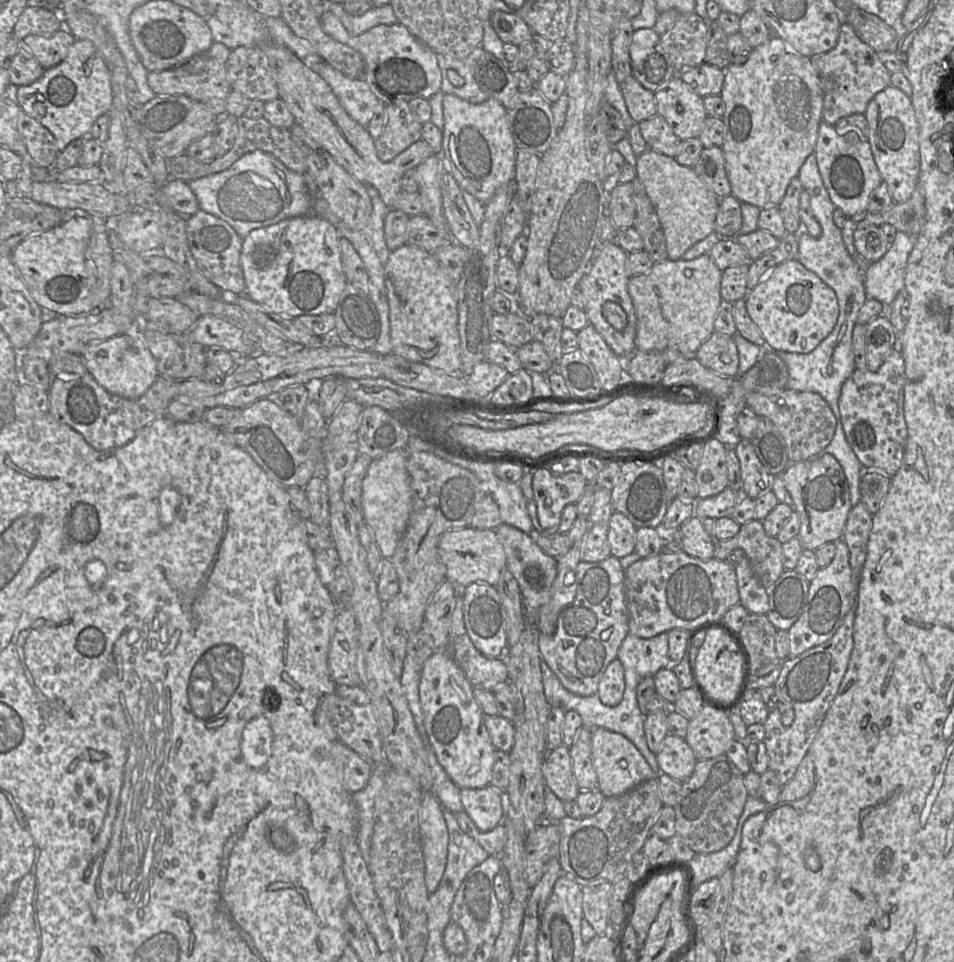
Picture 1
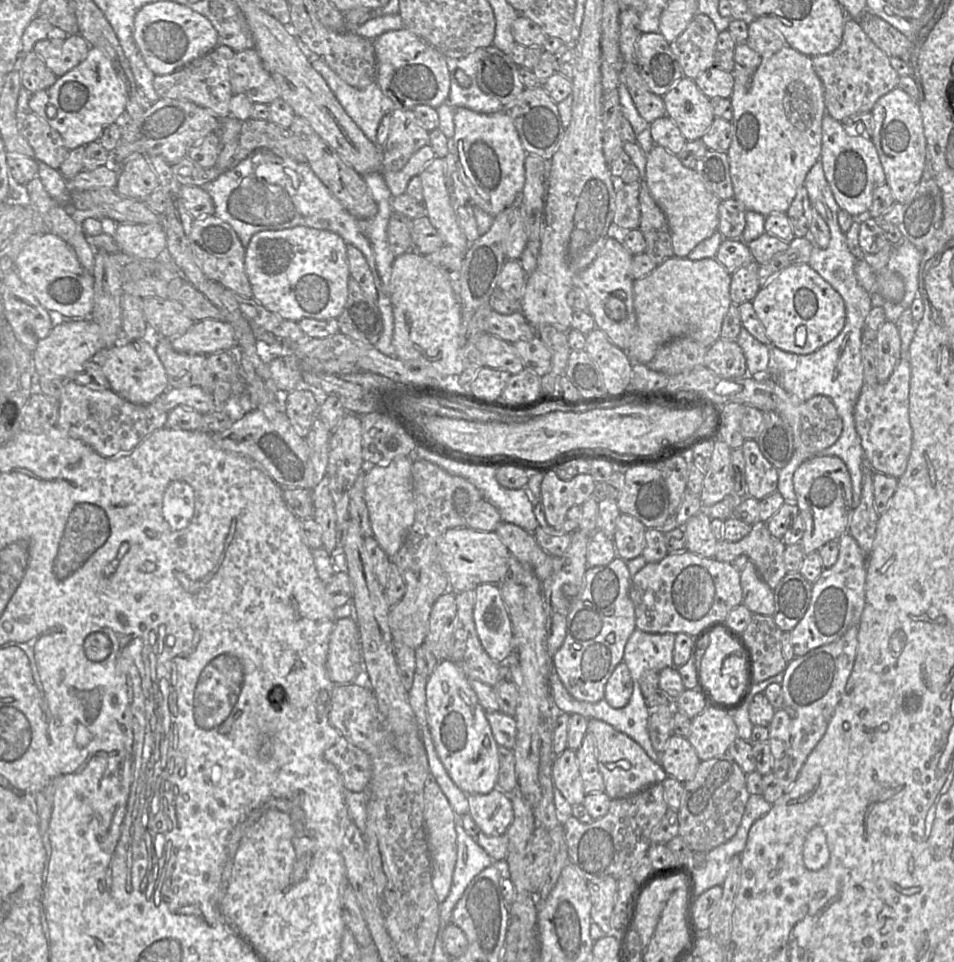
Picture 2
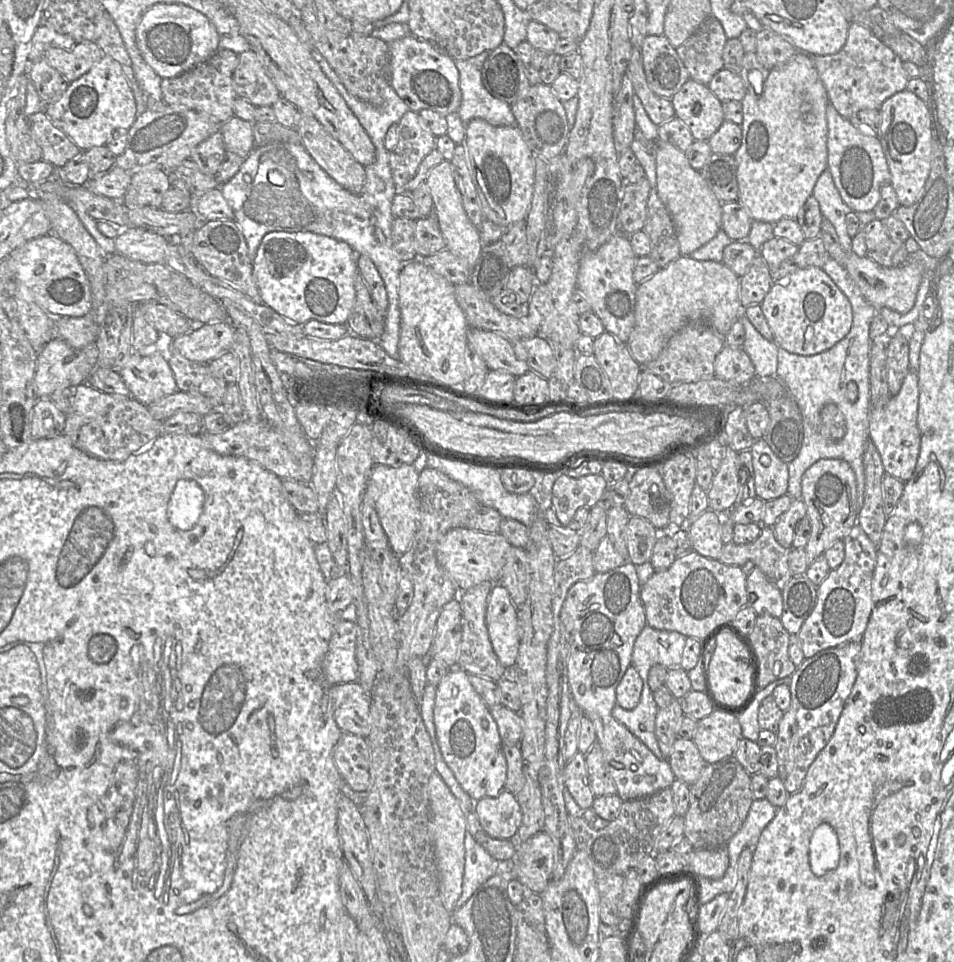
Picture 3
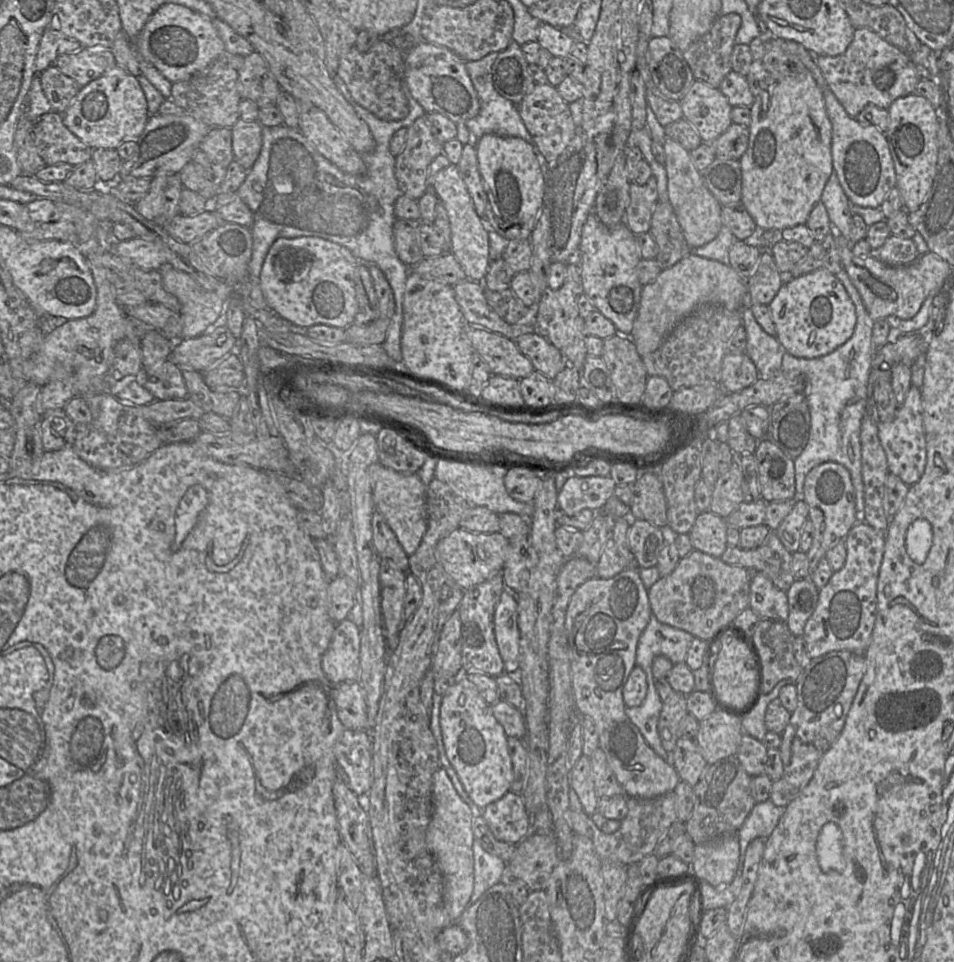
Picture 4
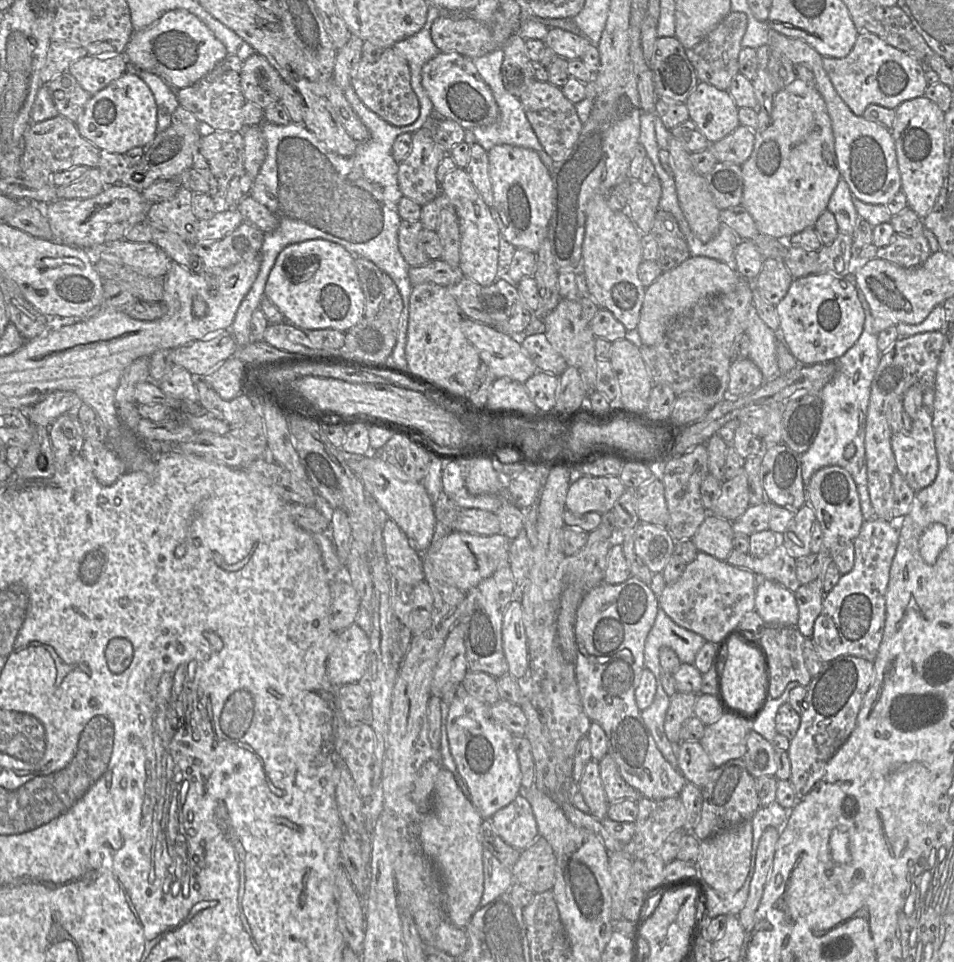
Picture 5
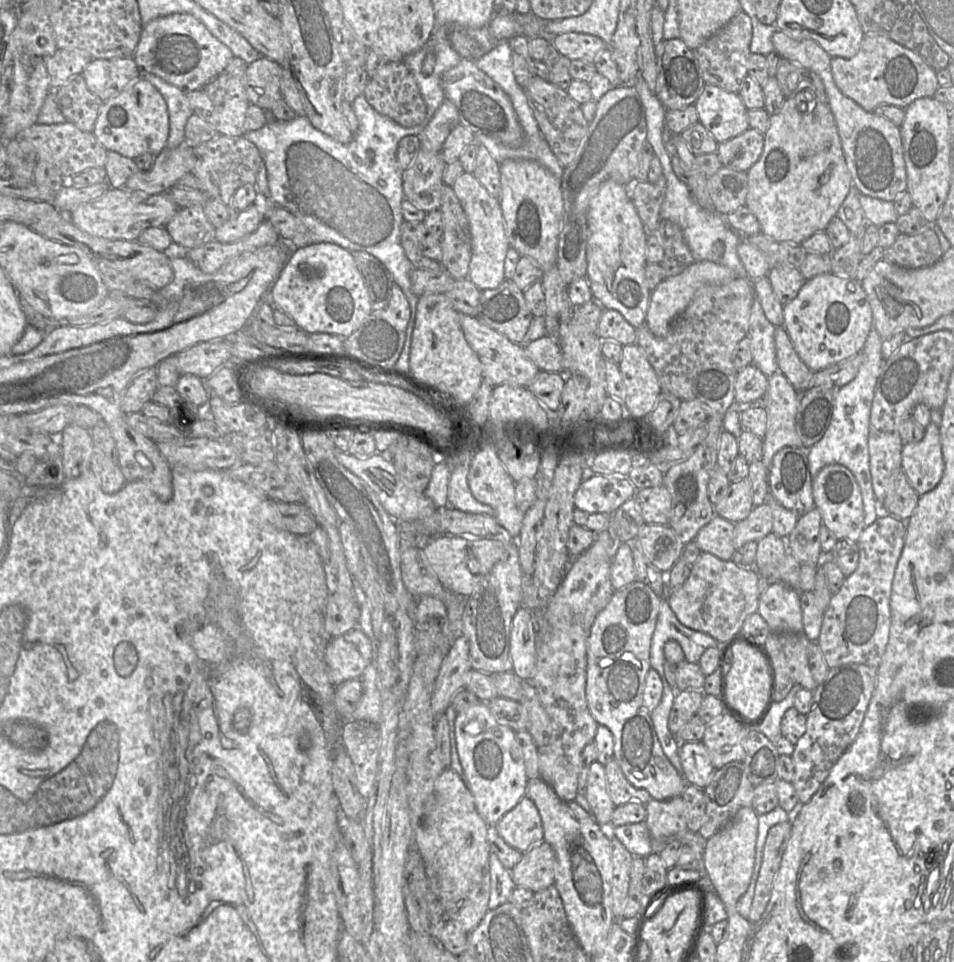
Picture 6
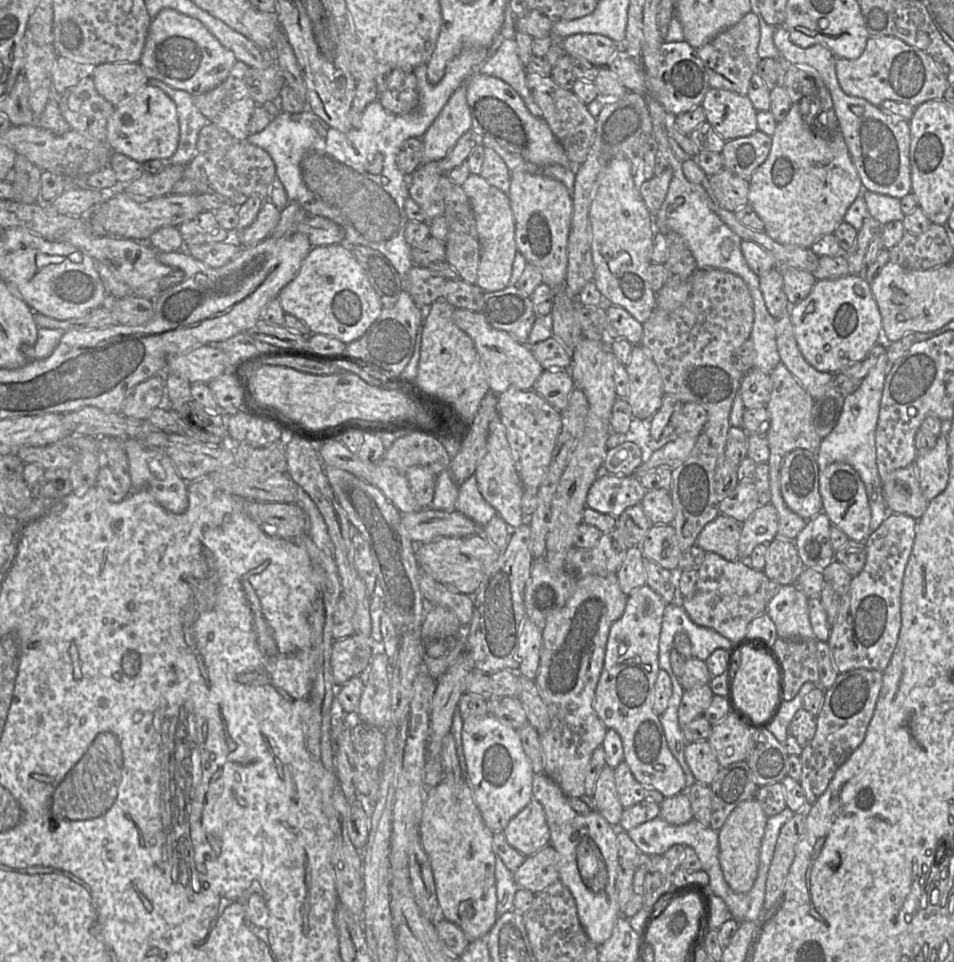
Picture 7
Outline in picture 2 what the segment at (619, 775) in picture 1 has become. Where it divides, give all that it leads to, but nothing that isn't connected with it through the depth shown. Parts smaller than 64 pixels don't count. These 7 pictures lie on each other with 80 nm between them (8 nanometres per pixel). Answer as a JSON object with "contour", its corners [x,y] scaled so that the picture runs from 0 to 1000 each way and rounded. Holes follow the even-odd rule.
{"contour":[[[616,747],[616,761],[624,768],[627,798],[632,808],[634,824],[640,831],[665,826],[684,815],[694,814],[699,809],[695,797],[683,791],[668,771],[637,752]]]}

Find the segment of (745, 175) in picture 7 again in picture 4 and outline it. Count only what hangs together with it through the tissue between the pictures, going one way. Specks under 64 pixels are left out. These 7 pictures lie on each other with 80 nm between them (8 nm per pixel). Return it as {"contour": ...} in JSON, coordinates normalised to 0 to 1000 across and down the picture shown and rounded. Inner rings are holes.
{"contour":[[[768,127],[759,138],[744,150],[751,163],[775,167],[783,156],[784,149],[784,132]]]}

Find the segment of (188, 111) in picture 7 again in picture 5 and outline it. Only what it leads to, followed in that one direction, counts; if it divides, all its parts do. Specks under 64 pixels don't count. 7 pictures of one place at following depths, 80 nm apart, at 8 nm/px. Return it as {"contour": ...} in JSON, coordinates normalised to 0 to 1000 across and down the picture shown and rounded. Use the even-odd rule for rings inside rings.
{"contour":[[[147,73],[142,78],[157,91],[165,110],[165,134],[173,135],[179,130],[180,119],[188,110],[184,93],[160,76]]]}

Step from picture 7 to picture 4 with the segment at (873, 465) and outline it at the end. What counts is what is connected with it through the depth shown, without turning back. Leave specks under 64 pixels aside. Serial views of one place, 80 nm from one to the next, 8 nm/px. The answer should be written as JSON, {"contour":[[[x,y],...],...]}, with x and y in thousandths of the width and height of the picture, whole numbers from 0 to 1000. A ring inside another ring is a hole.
{"contour":[[[885,280],[876,285],[877,290],[884,295],[897,321],[897,339],[892,351],[873,366],[857,372],[836,372],[823,366],[820,371],[819,387],[823,390],[841,390],[845,401],[842,410],[846,416],[850,444],[848,457],[841,471],[832,477],[833,504],[835,517],[841,517],[843,500],[846,493],[855,484],[865,480],[876,480],[884,483],[891,492],[896,507],[897,529],[899,534],[906,531],[906,502],[904,496],[904,470],[903,470],[903,442],[907,431],[909,418],[910,393],[914,372],[918,361],[914,357],[914,341],[916,334],[908,322],[904,310]]]}

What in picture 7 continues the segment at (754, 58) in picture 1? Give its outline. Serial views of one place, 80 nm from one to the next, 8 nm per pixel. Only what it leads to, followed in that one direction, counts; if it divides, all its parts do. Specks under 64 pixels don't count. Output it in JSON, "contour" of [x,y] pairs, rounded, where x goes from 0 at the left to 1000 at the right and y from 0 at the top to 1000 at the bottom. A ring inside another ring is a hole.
{"contour":[[[830,107],[825,121],[814,129],[808,141],[806,161],[785,187],[784,213],[800,230],[801,241],[811,251],[849,259],[852,253],[865,244],[873,243],[885,231],[889,216],[901,202],[905,202],[906,196],[882,140],[870,137],[870,141],[867,142],[860,136],[858,129],[868,127],[868,120],[864,125],[858,125],[855,117],[852,126],[854,133],[851,133],[845,128],[845,121],[840,120],[836,110],[838,108]]]}

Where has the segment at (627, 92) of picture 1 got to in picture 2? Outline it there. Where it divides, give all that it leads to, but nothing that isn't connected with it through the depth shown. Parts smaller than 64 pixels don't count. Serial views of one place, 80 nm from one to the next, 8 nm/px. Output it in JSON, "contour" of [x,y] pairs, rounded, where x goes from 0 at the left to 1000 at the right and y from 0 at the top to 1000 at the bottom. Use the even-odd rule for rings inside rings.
{"contour":[[[667,64],[654,65],[651,75],[651,85],[656,89],[670,119],[683,128],[698,121],[695,101],[686,98],[672,80]]]}

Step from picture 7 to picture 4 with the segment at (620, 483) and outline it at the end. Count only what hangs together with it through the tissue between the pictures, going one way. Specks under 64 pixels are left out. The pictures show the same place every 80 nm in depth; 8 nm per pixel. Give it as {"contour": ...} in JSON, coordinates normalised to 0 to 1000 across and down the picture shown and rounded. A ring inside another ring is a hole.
{"contour":[[[605,496],[593,499],[584,514],[584,528],[596,537],[612,529],[626,532],[646,506],[640,496]]]}

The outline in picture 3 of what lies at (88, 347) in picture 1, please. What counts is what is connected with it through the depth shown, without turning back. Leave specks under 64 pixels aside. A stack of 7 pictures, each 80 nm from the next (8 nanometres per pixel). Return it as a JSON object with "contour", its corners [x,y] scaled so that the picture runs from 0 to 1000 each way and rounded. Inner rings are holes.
{"contour":[[[139,366],[123,386],[135,404],[137,413],[152,422],[187,406],[181,386],[171,366],[161,366],[153,370]]]}

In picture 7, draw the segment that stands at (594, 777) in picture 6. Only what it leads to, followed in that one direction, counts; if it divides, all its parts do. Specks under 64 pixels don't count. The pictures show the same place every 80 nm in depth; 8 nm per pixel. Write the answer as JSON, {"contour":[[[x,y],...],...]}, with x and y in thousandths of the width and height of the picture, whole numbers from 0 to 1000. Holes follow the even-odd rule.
{"contour":[[[634,796],[624,814],[624,822],[621,827],[627,843],[638,857],[649,858],[653,838],[648,828],[645,816],[644,799]]]}

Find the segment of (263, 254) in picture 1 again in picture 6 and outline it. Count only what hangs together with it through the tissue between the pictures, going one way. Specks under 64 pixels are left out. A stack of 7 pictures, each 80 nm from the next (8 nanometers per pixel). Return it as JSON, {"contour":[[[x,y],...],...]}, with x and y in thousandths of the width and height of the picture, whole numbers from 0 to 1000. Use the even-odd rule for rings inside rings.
{"contour":[[[347,252],[307,258],[281,302],[282,313],[305,328],[321,347],[340,345],[362,352],[389,326],[387,305],[369,262]]]}

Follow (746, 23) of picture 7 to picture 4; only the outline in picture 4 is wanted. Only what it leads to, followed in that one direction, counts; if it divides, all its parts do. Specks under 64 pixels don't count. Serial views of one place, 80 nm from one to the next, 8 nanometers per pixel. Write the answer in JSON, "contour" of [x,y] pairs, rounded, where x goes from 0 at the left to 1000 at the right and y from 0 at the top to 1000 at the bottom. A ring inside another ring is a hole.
{"contour":[[[775,15],[755,16],[740,35],[716,53],[730,83],[754,91],[760,79],[767,74],[766,55],[777,23]]]}

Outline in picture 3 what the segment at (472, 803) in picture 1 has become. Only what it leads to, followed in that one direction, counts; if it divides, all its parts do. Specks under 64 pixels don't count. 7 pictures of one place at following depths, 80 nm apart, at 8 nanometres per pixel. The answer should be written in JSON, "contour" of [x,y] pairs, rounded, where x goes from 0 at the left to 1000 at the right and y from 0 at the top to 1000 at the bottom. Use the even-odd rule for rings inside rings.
{"contour":[[[529,820],[520,828],[498,833],[496,844],[507,864],[524,873],[539,870],[547,853],[541,827]]]}

